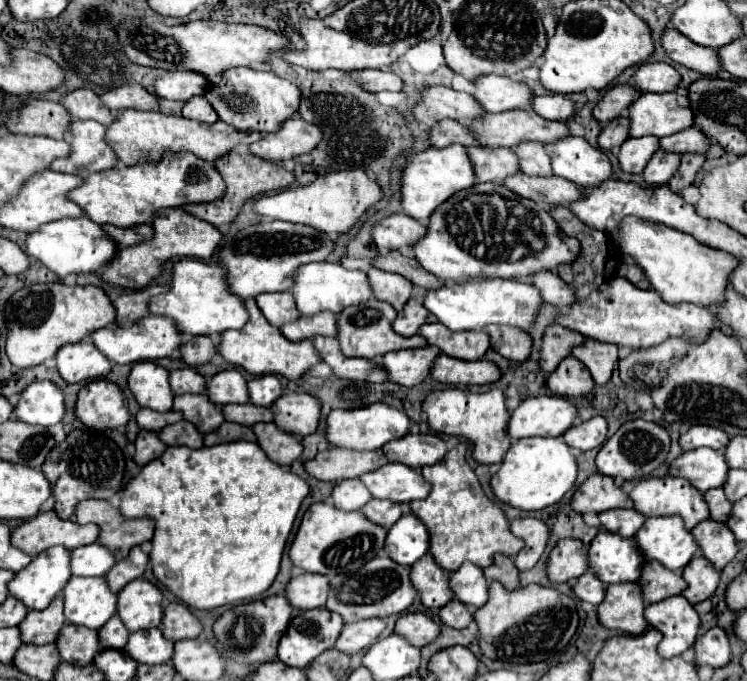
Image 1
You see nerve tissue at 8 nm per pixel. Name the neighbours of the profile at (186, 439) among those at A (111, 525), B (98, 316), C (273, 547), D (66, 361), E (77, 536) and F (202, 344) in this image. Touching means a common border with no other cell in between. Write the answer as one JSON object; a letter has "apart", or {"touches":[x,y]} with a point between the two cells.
{"A":"apart","B":"apart","C":{"touches":[186,446]},"D":"apart","E":"apart","F":"apart"}

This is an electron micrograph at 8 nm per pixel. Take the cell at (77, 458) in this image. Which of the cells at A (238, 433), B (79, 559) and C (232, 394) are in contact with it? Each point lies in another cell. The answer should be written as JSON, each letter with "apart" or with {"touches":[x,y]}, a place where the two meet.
{"A":"apart","B":"apart","C":"apart"}

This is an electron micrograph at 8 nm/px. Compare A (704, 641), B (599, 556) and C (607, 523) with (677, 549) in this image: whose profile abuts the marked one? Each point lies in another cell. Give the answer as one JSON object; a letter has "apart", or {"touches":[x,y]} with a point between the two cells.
{"A":"apart","B":{"touches":[638,548]},"C":{"touches":[638,528]}}

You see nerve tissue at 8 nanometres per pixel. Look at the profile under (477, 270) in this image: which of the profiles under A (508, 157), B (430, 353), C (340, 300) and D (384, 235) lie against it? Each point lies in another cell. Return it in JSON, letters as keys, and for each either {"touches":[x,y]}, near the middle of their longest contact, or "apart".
{"A":{"touches":[490,182]},"B":"apart","C":"apart","D":{"touches":[420,238]}}

